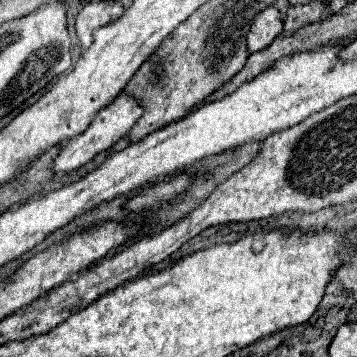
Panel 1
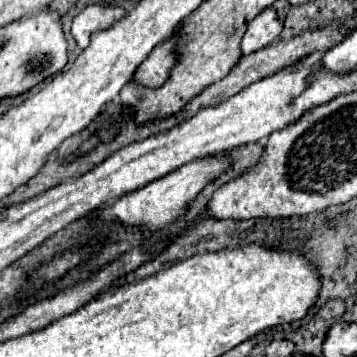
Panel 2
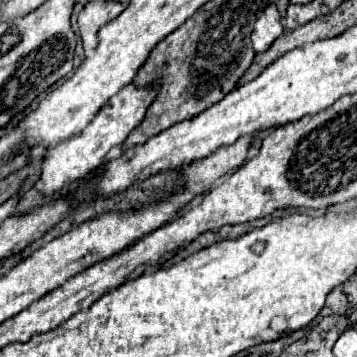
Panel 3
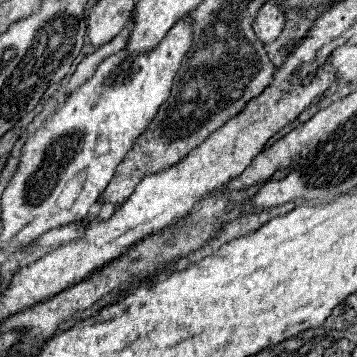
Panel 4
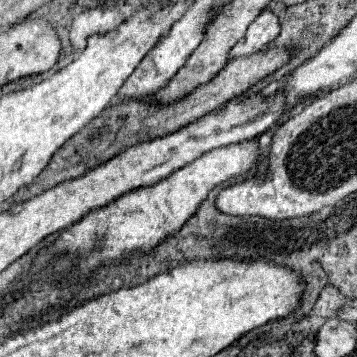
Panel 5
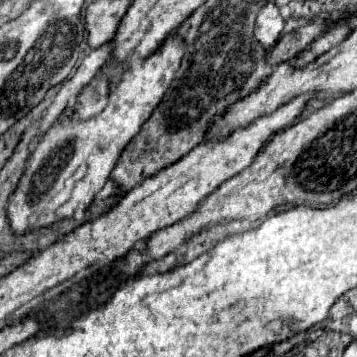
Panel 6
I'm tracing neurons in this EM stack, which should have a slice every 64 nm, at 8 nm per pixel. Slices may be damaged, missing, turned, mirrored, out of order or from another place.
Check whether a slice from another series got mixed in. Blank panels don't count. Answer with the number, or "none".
none

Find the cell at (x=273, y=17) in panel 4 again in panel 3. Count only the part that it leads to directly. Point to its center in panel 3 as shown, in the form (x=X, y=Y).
(x=267, y=29)

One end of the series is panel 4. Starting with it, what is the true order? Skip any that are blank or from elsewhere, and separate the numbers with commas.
4, 6, 3, 1, 2, 5

